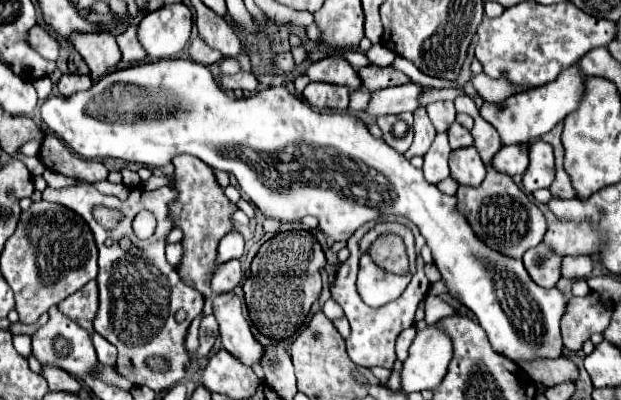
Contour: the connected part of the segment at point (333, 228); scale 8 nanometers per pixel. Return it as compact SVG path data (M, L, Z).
M161 59L113 71L91 89L71 95L71 99L53 95L41 105L41 119L67 147L85 159L113 157L129 163L137 161L147 167L165 167L179 153L199 157L213 169L233 173L241 191L265 217L299 221L305 215L315 215L319 229L333 241L347 241L361 225L375 221L379 215L407 217L425 237L449 295L477 315L491 347L499 355L505 355L513 363L557 359L563 355L559 319L565 313L565 299L561 291L535 285L521 261L511 261L511 257L503 257L483 245L457 211L455 197L443 195L423 177L421 169L415 169L383 139L375 139L365 123L349 113L317 113L307 101L291 95L283 85L237 99L223 91L209 67L189 59Z

